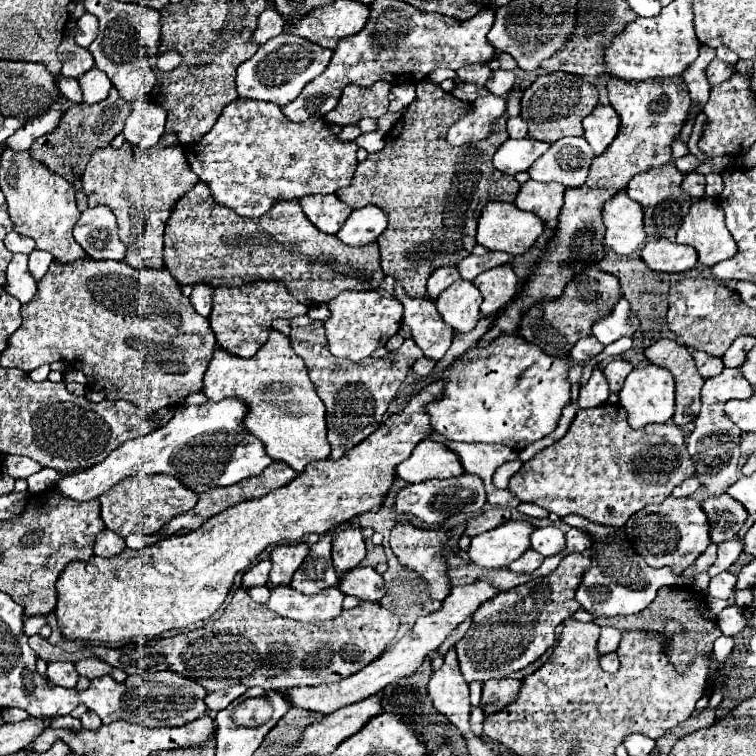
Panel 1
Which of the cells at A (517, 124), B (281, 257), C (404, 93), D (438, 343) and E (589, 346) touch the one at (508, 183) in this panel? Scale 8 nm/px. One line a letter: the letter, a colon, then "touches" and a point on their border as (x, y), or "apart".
A: touches (506, 127)
B: touches (380, 258)
C: touches (414, 95)
D: touches (416, 297)
E: apart

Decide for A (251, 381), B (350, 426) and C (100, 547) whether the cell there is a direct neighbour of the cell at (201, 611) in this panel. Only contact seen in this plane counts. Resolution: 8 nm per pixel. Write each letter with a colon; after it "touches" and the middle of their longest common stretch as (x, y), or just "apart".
A: touches (312, 462)
B: touches (357, 444)
C: touches (111, 556)

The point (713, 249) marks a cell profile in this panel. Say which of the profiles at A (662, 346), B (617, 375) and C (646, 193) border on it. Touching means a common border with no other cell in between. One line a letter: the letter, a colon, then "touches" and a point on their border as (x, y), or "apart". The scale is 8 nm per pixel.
A: apart
B: apart
C: touches (683, 220)

